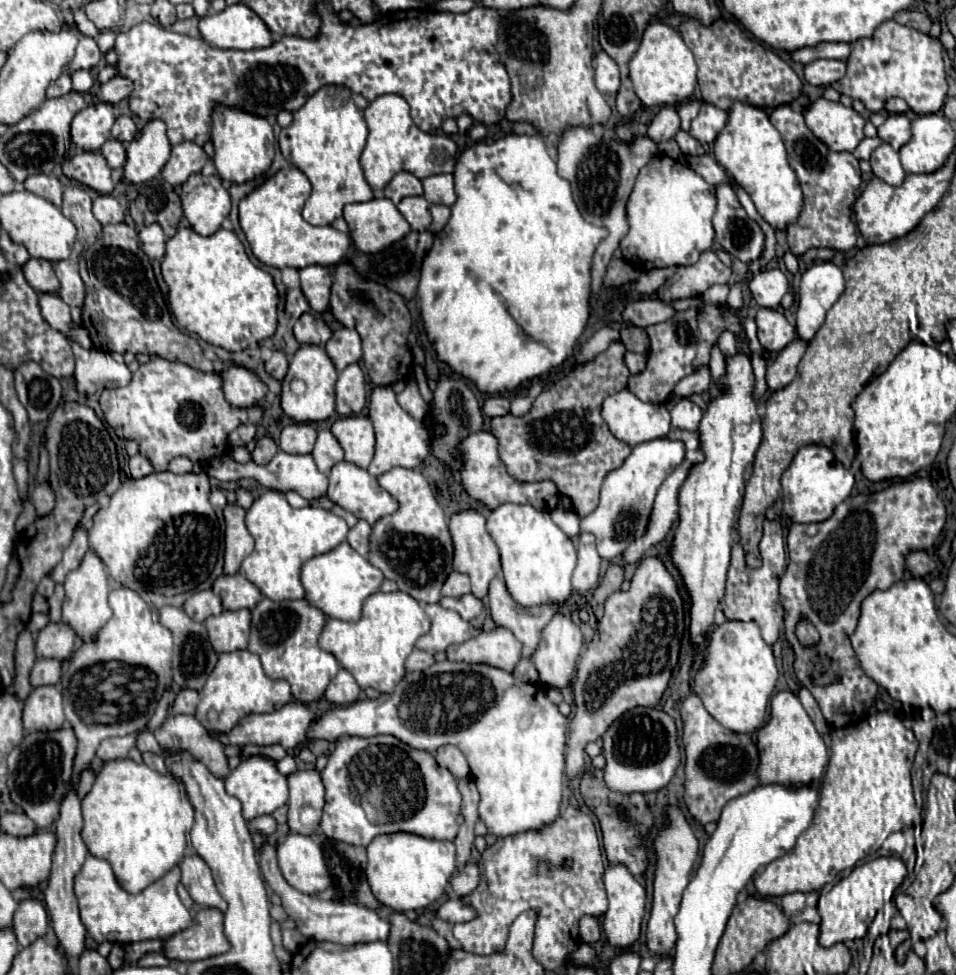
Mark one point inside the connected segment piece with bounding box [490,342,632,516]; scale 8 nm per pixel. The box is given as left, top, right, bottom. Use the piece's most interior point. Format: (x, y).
(562, 438)

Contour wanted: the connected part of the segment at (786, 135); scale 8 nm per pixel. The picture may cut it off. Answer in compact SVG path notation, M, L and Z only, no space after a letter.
M788 104L778 106L770 114L772 126L780 132L788 162L798 176L804 192L804 206L796 222L786 228L786 242L790 252L800 256L808 248L832 248L832 250L852 250L856 246L856 224L852 220L852 204L856 202L856 192L862 184L858 160L850 152L834 152L814 132L806 126L804 116L794 112Z

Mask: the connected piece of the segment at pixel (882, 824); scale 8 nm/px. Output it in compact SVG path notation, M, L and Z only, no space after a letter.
M877 712L862 722L832 730L832 756L820 788L820 806L816 810L816 822L804 834L800 834L796 848L782 858L770 862L762 874L756 876L754 886L760 896L784 896L790 892L814 892L832 882L832 876L854 868L860 860L880 850L882 842L892 834L915 824L916 802L910 782L910 768L918 750L918 742L912 730L906 730L903 721L891 712Z

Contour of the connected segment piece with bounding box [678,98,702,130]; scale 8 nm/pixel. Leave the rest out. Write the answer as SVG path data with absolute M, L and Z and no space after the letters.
M692 98L692 100L688 100L688 102L684 102L684 104L678 106L678 114L680 114L680 118L682 118L682 130L688 130L690 120L698 114L700 106L702 106L702 102L696 100L696 98Z

